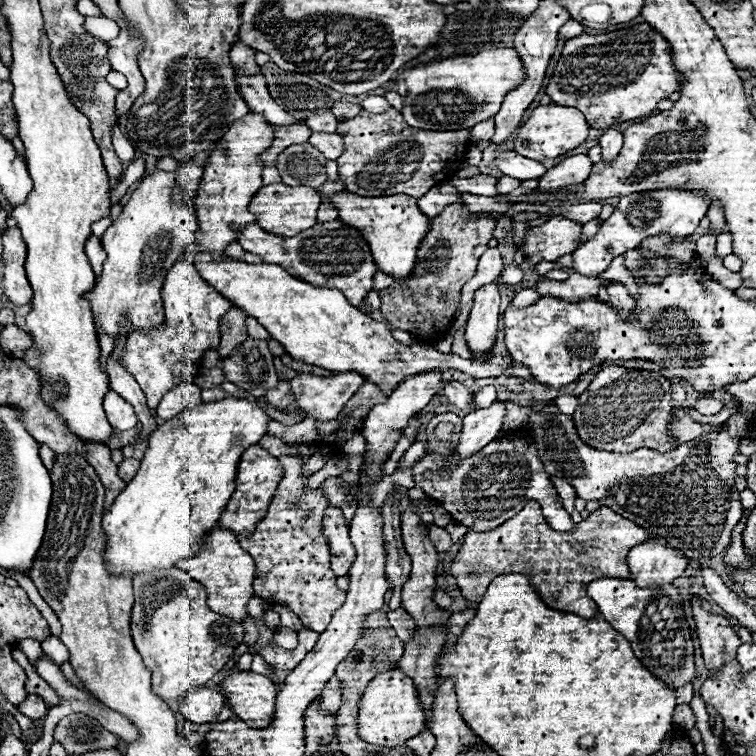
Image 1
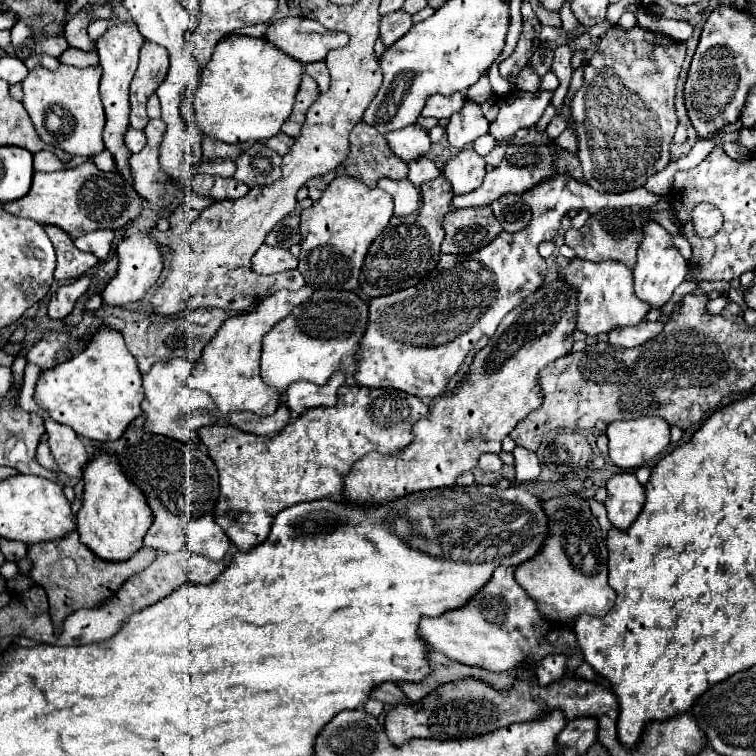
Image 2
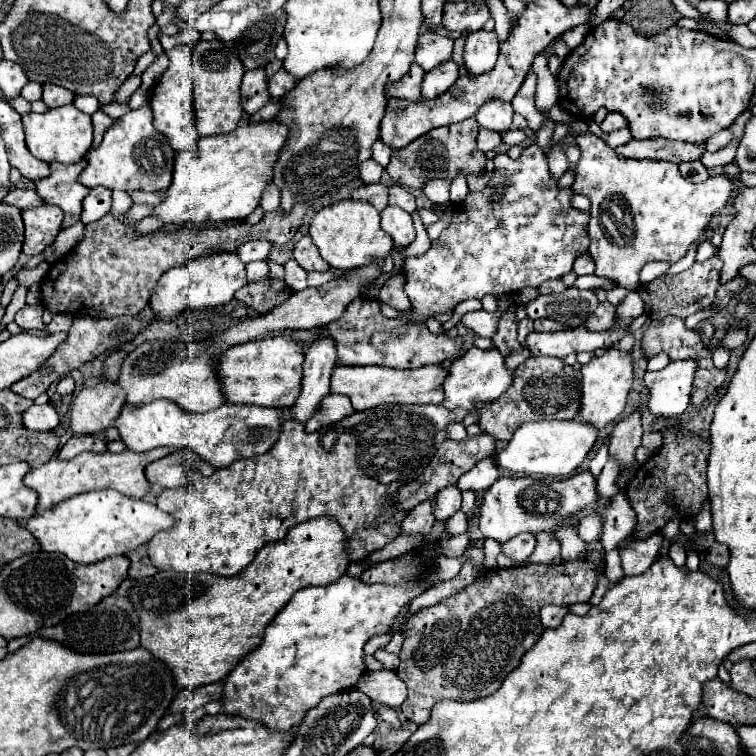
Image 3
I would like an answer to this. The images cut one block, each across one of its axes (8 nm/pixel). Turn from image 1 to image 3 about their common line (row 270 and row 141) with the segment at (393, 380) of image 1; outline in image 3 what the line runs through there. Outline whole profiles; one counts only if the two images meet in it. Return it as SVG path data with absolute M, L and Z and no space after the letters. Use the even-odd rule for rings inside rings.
M242 120L240 126L234 132L222 134L222 136L204 136L198 142L198 158L192 158L188 152L180 152L176 156L174 164L174 180L170 188L166 190L166 200L160 206L154 206L156 216L164 224L218 224L218 222L230 222L230 220L244 220L248 214L252 214L260 206L262 192L272 182L272 170L278 162L278 154L288 138L288 126L266 120L266 122L254 122Z

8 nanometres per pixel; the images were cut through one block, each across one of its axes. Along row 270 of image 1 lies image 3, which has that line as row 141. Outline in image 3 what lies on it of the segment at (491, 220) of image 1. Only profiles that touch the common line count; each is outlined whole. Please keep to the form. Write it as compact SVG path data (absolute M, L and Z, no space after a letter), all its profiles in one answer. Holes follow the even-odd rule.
M474 118L458 122L458 124L450 124L446 128L434 128L434 132L420 136L418 140L414 140L414 144L408 144L406 148L392 152L386 172L396 184L408 186L414 190L422 190L422 184L426 180L436 180L436 178L454 180L458 174L478 176L486 168L486 154L480 154L476 150L478 130L480 128Z

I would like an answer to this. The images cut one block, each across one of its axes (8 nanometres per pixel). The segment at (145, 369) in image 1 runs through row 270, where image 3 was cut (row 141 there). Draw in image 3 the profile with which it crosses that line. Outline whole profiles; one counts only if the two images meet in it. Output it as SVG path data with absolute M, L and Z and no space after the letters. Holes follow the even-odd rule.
M180 44L166 52L170 58L170 64L166 72L160 76L160 80L152 88L150 106L154 112L154 128L168 136L168 142L174 152L190 152L192 156L198 156L198 130L194 124L194 104L192 104L192 82L190 82L190 70L192 70L192 46Z

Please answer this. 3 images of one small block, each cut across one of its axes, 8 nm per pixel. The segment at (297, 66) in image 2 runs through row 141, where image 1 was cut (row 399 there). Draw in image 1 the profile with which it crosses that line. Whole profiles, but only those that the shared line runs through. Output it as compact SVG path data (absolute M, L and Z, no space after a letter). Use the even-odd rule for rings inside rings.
M226 396L216 402L202 402L160 424L158 430L150 434L148 448L134 480L128 482L128 486L104 512L102 518L102 528L108 534L104 558L110 572L132 572L132 576L138 576L140 572L172 568L178 564L178 560L194 556L194 552L198 552L198 548L204 544L206 532L216 526L234 492L236 468L242 452L248 446L258 444L260 438L266 436L266 428L272 416L262 408L262 404L268 406L264 398L254 396Z

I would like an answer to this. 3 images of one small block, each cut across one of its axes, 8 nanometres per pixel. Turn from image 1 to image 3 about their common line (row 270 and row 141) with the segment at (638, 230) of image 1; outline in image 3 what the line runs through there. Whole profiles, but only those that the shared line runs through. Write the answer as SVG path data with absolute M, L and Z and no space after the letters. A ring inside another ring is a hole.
M590 132L578 136L576 144L582 156L570 190L588 196L592 202L586 234L590 236L588 254L596 264L594 274L614 280L626 290L638 286L644 264L654 260L678 262L690 244L700 240L710 218L738 194L742 184L728 176L709 177L707 184L693 184L682 178L676 164L622 158Z

